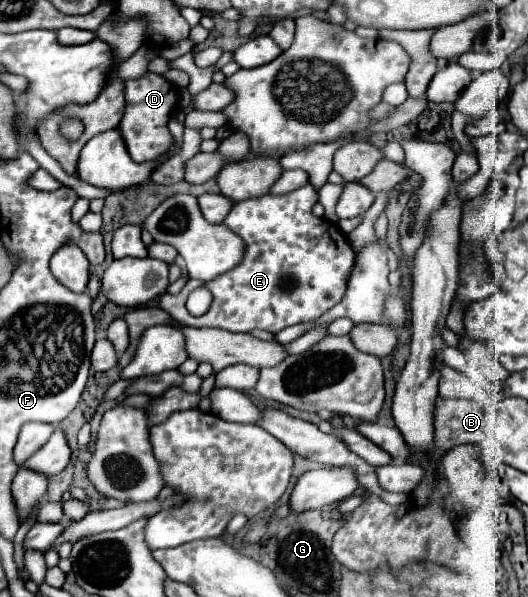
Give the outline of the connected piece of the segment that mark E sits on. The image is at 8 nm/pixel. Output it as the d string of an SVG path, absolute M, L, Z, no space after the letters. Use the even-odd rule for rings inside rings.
M311 185L287 195L263 195L235 203L223 223L245 241L241 265L207 283L189 279L179 295L161 295L159 307L191 327L219 327L241 333L253 329L279 333L289 325L321 317L341 301L355 255L335 223L311 213L315 203L317 191ZM197 287L207 287L213 295L211 309L201 317L189 315L185 307L187 295Z

